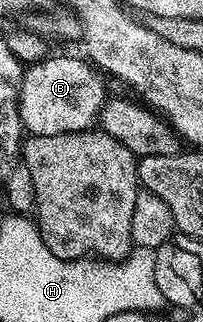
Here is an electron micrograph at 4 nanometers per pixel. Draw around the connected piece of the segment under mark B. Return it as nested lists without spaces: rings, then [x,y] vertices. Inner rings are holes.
[[[48,56],[42,58],[39,62],[30,63],[24,69],[23,80],[17,86],[17,118],[22,129],[28,135],[61,136],[65,132],[89,130],[96,125],[99,109],[103,106],[109,91],[103,87],[102,80],[104,81],[104,79],[92,66],[92,63],[82,57],[79,58],[54,58],[54,56]]]

